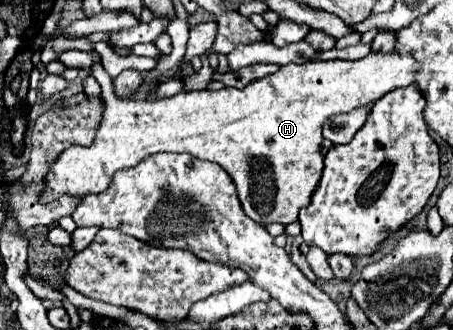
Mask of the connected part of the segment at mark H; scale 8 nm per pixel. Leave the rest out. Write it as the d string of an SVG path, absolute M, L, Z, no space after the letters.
M372 51L358 61L312 61L302 65L284 65L270 77L250 83L244 89L224 87L220 91L190 91L178 93L170 99L162 101L124 101L114 95L113 80L104 70L102 64L96 63L91 73L99 83L106 109L102 113L102 121L98 125L94 143L90 147L72 145L64 153L58 155L54 165L46 175L46 187L40 193L40 201L46 205L56 201L62 195L86 197L102 193L110 187L110 181L116 171L136 167L144 157L174 151L174 153L192 153L198 159L214 161L228 171L232 181L236 183L238 197L242 201L244 213L260 225L270 223L294 223L298 221L298 211L310 201L314 189L318 187L324 157L320 153L322 143L322 123L336 115L348 113L362 105L372 105L372 101L382 99L386 93L398 87L408 87L414 83L420 65L410 57L410 53L380 53Z

